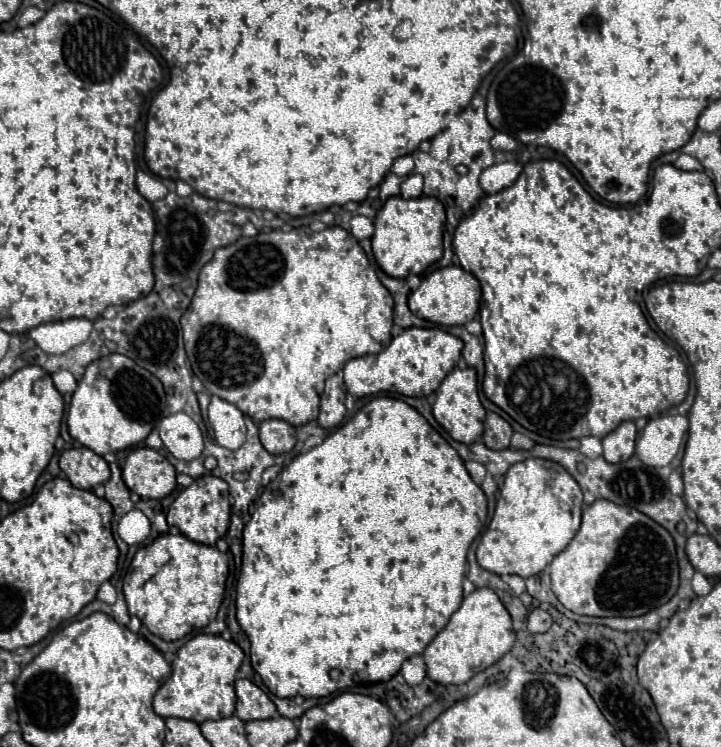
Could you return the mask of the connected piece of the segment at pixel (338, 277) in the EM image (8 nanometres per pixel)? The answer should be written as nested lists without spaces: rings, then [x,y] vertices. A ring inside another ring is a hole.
[[[302,226],[302,228],[292,228],[290,232],[282,232],[282,230],[260,232],[254,238],[238,238],[234,244],[216,250],[212,262],[208,262],[200,270],[196,294],[192,298],[192,304],[188,306],[188,310],[182,316],[186,356],[190,360],[192,372],[202,380],[204,388],[210,394],[220,396],[222,400],[234,404],[244,414],[248,414],[252,420],[262,422],[268,418],[280,418],[280,420],[290,422],[292,426],[302,426],[306,422],[312,422],[318,418],[320,392],[324,390],[324,382],[328,376],[336,374],[352,358],[366,356],[366,354],[378,354],[384,348],[388,348],[388,344],[392,340],[392,310],[394,310],[392,294],[382,286],[376,272],[370,268],[362,246],[356,240],[352,240],[344,228],[330,226],[330,228],[324,228],[322,232],[314,232],[308,226]]]

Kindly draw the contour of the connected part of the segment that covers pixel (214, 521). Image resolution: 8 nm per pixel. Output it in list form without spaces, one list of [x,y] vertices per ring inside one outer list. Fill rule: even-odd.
[[[204,474],[196,478],[188,488],[180,492],[180,496],[172,502],[167,512],[166,520],[169,526],[180,528],[184,536],[194,542],[214,546],[218,538],[228,532],[230,526],[230,500],[228,500],[228,484],[222,478],[212,474]]]

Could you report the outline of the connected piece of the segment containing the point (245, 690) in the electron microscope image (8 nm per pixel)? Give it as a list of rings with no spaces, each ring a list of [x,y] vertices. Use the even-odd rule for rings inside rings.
[[[236,680],[236,716],[244,722],[248,720],[266,720],[276,714],[272,700],[250,680]]]

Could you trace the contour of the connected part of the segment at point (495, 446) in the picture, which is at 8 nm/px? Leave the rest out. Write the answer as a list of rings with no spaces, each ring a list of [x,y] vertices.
[[[488,412],[484,420],[484,444],[492,450],[504,450],[510,446],[512,438],[512,426],[498,414]]]

